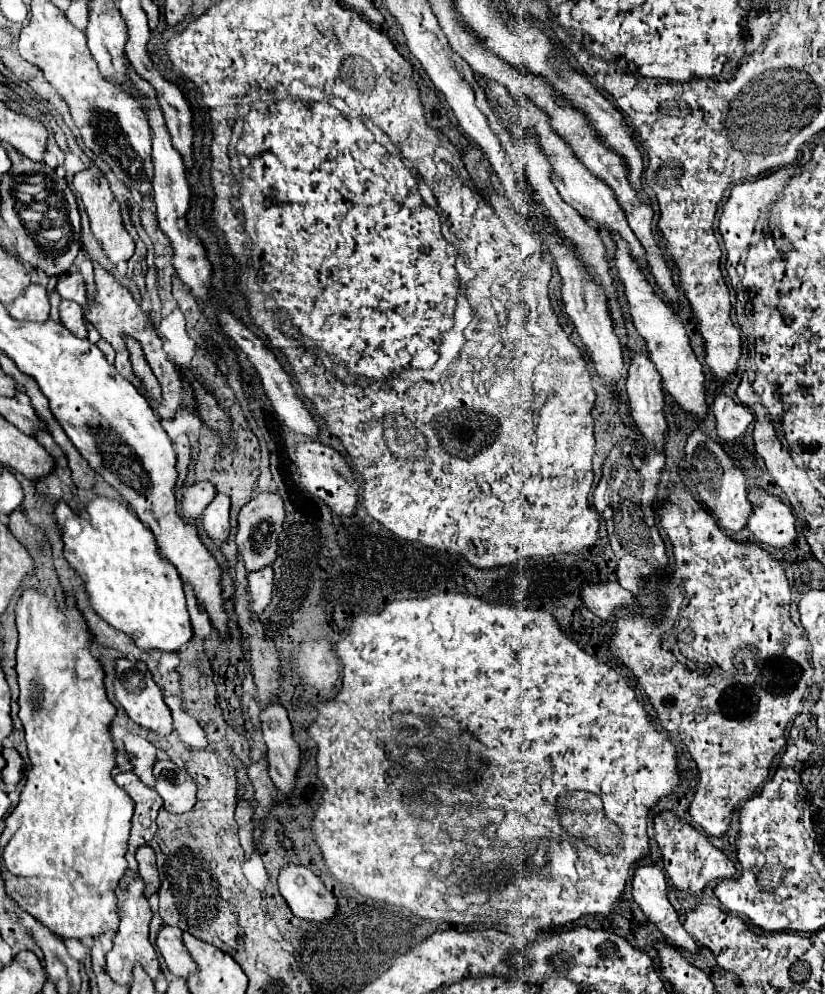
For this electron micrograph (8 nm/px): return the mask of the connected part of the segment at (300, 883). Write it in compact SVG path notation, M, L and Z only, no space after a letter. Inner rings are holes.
M287 865L281 869L279 891L299 919L325 921L337 913L337 897L303 865Z

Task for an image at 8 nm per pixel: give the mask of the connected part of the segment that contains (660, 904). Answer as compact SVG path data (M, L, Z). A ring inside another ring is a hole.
M643 865L635 869L633 899L645 913L645 917L657 925L665 939L683 951L697 953L699 947L693 937L683 929L673 905L667 899L667 881L659 867ZM689 935L689 937L687 937Z

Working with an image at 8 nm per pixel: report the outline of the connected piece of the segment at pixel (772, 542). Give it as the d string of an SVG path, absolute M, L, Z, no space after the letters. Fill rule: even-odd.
M751 487L747 489L747 499L753 507L747 527L757 543L767 547L785 547L795 543L795 517L777 495L761 487Z

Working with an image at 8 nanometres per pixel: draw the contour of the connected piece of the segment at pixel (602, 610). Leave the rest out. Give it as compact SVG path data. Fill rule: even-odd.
M617 581L597 583L597 585L585 583L581 589L581 601L597 617L611 619L615 615L615 611L619 611L621 607L633 605L635 597L631 591L623 589Z

